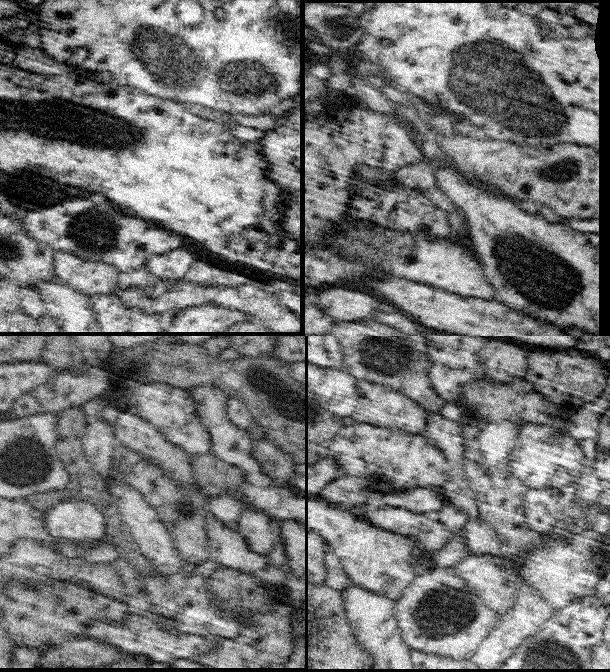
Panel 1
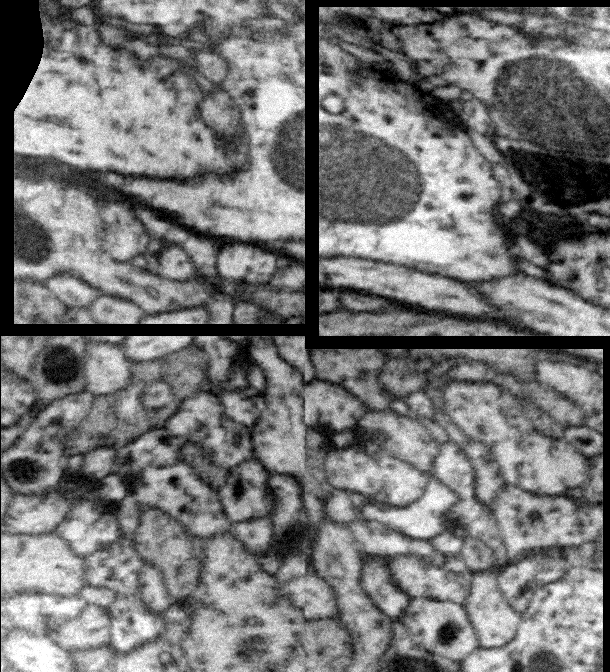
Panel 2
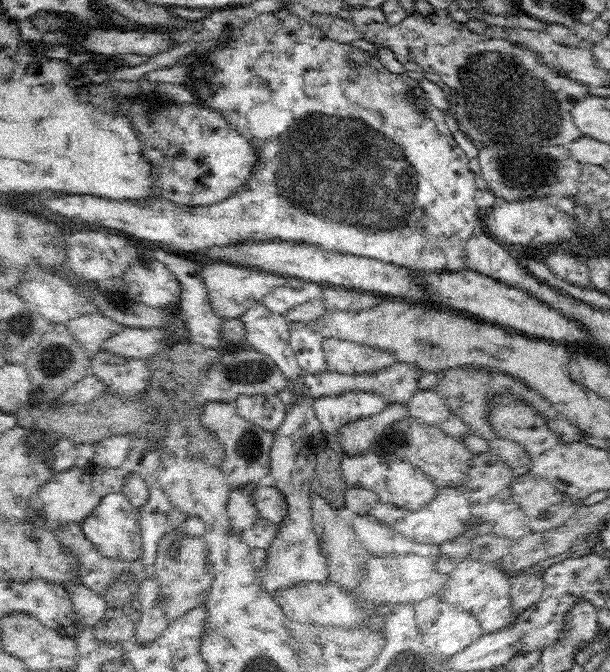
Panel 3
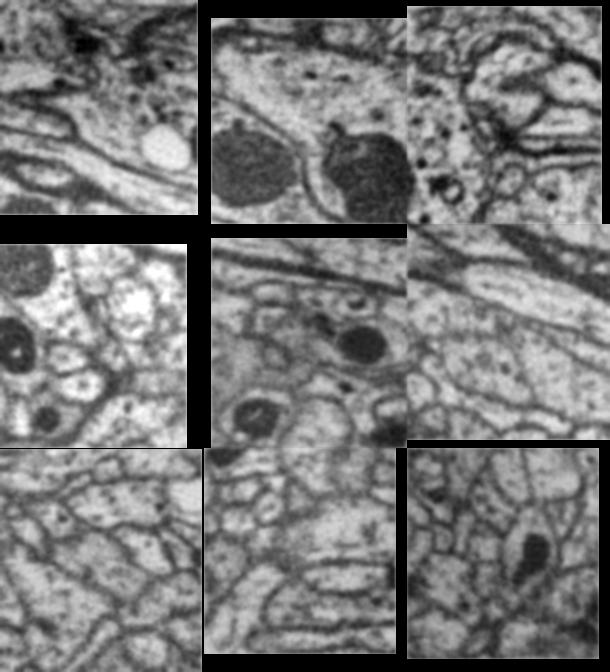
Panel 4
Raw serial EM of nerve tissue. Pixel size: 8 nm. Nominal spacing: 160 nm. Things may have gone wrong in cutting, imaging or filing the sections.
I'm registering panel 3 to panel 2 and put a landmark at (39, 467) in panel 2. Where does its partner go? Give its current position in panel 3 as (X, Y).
(48, 453)

